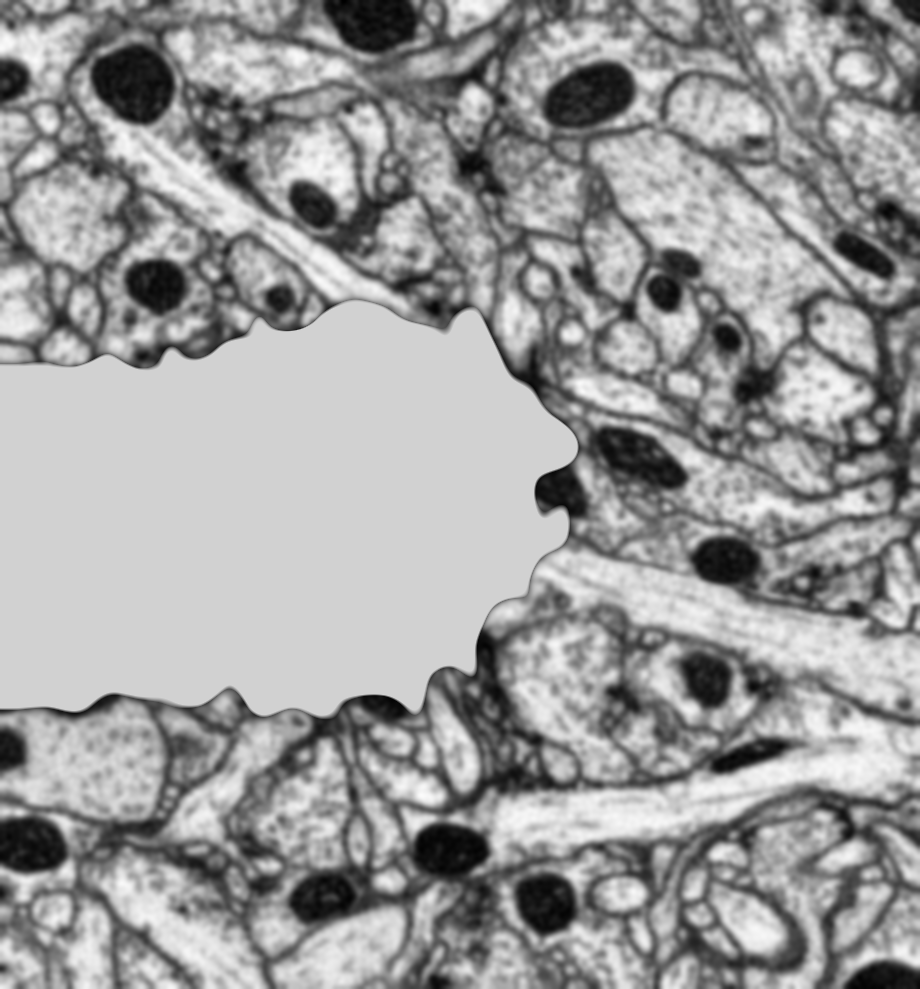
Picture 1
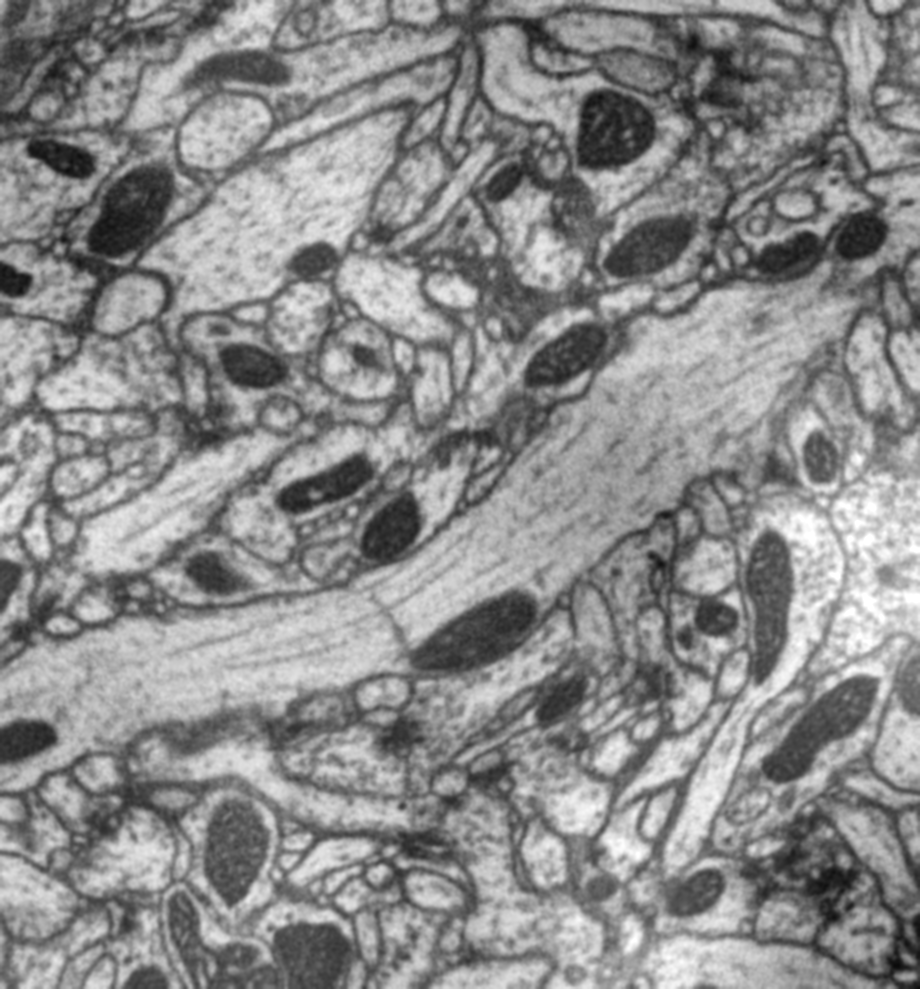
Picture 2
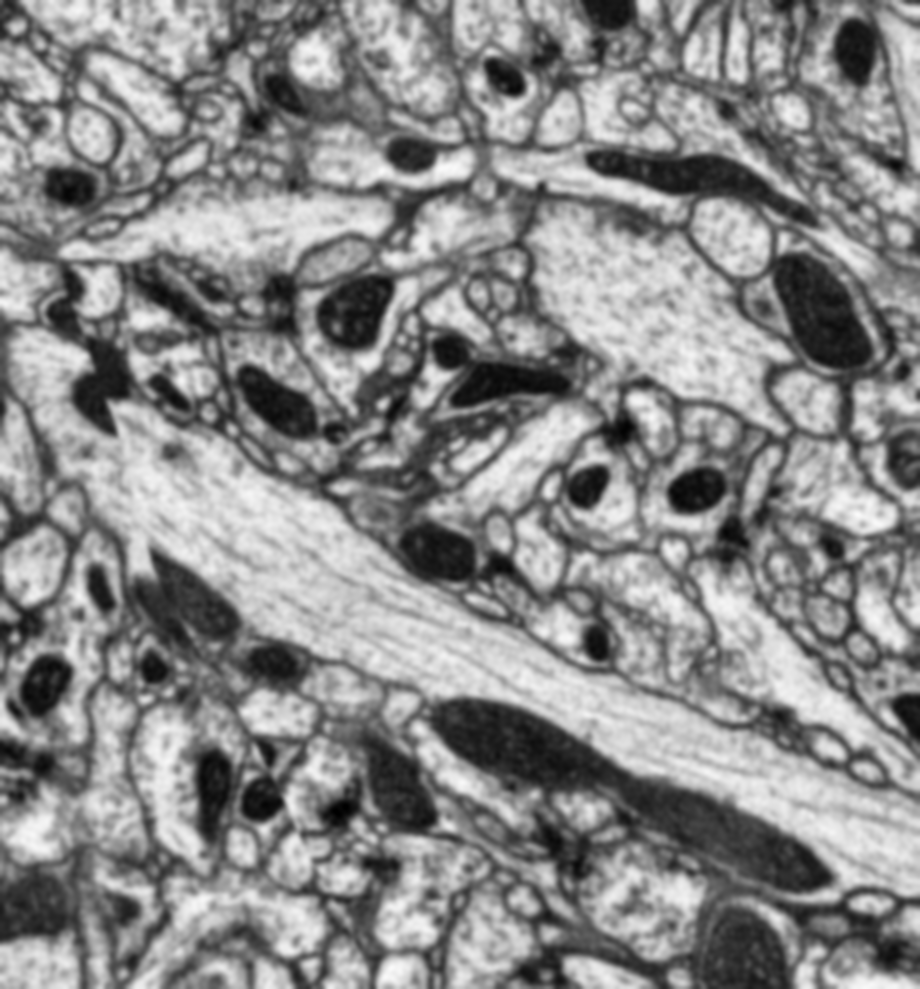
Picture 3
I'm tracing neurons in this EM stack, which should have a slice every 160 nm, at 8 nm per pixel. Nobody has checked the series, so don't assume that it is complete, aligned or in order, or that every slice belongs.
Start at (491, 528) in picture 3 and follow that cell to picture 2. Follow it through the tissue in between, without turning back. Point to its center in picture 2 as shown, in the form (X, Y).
(461, 355)

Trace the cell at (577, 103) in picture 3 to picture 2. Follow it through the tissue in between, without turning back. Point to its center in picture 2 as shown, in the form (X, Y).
(413, 2)

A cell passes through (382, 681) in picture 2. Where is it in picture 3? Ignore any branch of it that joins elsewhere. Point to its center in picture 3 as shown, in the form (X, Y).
(583, 810)

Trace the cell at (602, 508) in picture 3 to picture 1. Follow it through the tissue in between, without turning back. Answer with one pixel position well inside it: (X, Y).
(625, 347)

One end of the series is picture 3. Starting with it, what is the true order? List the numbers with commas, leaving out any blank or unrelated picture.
3, 2, 1

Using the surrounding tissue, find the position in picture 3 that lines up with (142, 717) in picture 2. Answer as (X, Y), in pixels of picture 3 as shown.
(824, 849)

